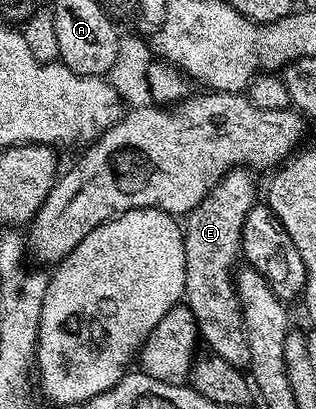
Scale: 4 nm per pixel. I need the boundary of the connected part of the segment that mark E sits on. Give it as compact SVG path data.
M247 168L228 171L195 209L185 216L182 227L186 258L185 306L191 309L197 332L210 347L208 349L241 369L246 369L250 363L250 345L236 293L234 270L241 254L242 225L245 224L246 214L258 199L253 178L255 176Z

